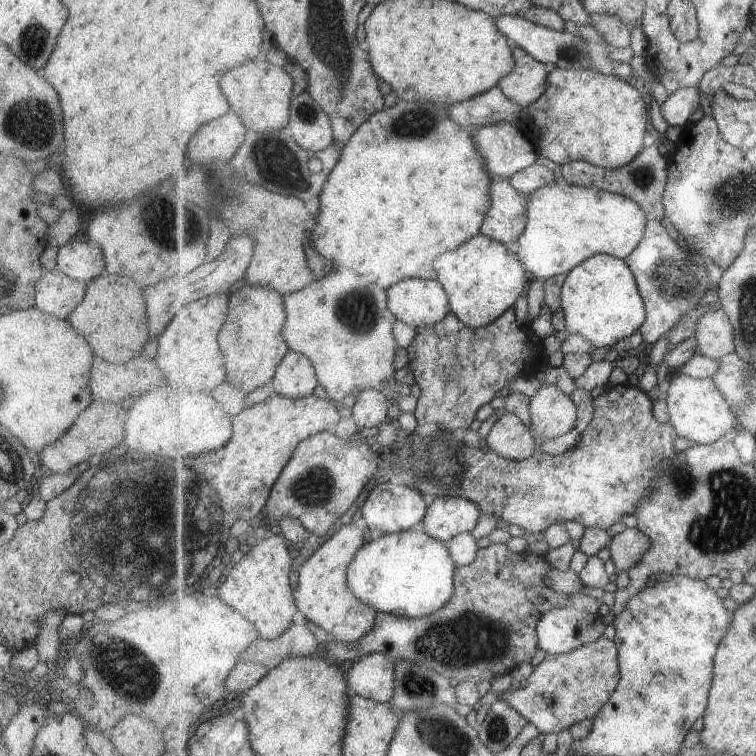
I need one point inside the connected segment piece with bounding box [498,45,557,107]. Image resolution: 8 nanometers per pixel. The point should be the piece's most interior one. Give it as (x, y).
(529, 81)

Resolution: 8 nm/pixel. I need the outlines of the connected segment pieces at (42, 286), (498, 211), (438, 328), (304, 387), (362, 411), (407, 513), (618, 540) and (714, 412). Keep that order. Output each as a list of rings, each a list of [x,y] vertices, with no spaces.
[[[43,271],[34,286],[34,306],[41,312],[67,319],[68,314],[83,300],[86,283],[57,271]]]
[[[494,178],[490,187],[491,206],[480,232],[497,242],[511,244],[525,230],[529,198],[507,179]]]
[[[511,306],[489,326],[473,328],[463,324],[463,321],[451,312],[437,324],[416,328],[415,340],[407,349],[409,360],[407,364],[413,372],[414,381],[421,388],[421,395],[414,411],[418,426],[424,427],[427,423],[435,423],[444,431],[461,434],[475,422],[477,410],[483,404],[490,404],[501,396],[505,398],[509,396],[510,393],[506,390],[509,382],[521,377],[529,352],[533,352],[530,323],[524,324],[515,314],[517,310]]]
[[[293,350],[285,355],[272,380],[273,392],[296,399],[312,395],[318,384],[321,382],[314,362],[306,354]]]
[[[367,389],[357,399],[356,405],[352,408],[352,417],[361,428],[373,428],[389,420],[387,412],[391,400],[381,391]]]
[[[387,482],[369,493],[362,514],[369,529],[396,533],[420,527],[429,503],[419,489]]]
[[[627,527],[609,544],[615,572],[630,571],[650,551],[650,538],[637,527]]]
[[[681,373],[671,375],[670,381],[665,401],[669,422],[675,427],[679,436],[704,445],[719,440],[733,428],[735,416],[713,378],[698,379]]]

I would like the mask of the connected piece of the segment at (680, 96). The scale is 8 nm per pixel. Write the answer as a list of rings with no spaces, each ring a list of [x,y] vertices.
[[[689,87],[670,93],[661,105],[661,114],[667,124],[684,127],[701,104],[701,92],[701,87]]]

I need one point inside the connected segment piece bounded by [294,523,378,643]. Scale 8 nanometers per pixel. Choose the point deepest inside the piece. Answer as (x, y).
(323, 595)

